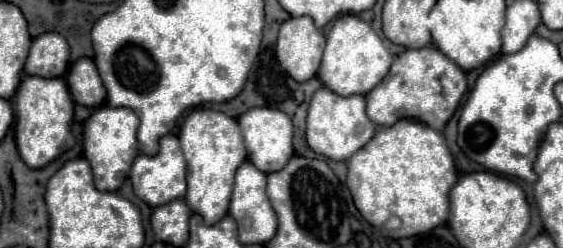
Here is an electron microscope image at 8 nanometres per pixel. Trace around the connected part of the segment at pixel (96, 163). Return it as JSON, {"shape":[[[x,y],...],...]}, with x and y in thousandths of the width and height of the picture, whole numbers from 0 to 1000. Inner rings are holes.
{"shape":[[[179,427],[155,476],[151,540],[147,540],[147,629],[158,645],[158,661],[165,677],[169,750],[176,766],[204,774],[222,734],[229,677],[233,677],[233,661],[247,613],[243,516],[247,516],[243,460],[229,435]]]}

